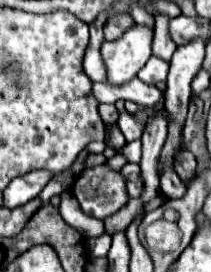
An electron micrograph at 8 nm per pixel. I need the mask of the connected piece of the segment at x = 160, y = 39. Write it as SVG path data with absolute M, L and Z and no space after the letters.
M156 16L156 26L154 26L154 40L152 40L152 54L162 58L164 62L170 62L174 50L176 50L176 44L170 40L168 36L168 16L160 18Z

